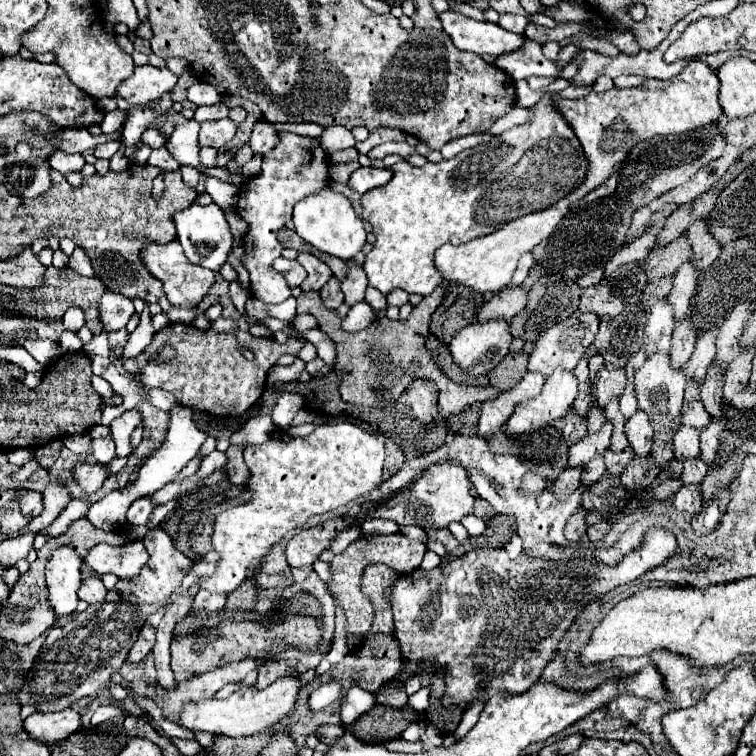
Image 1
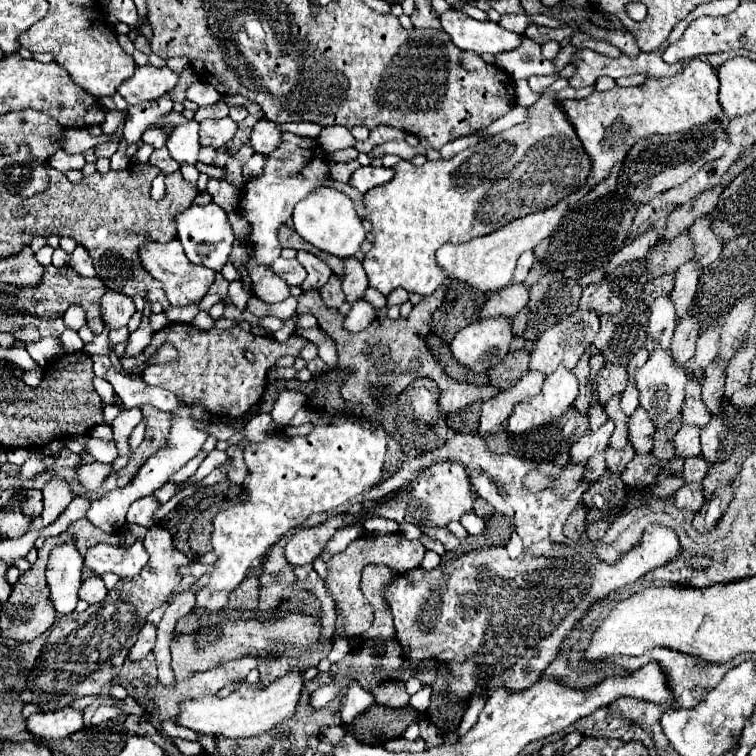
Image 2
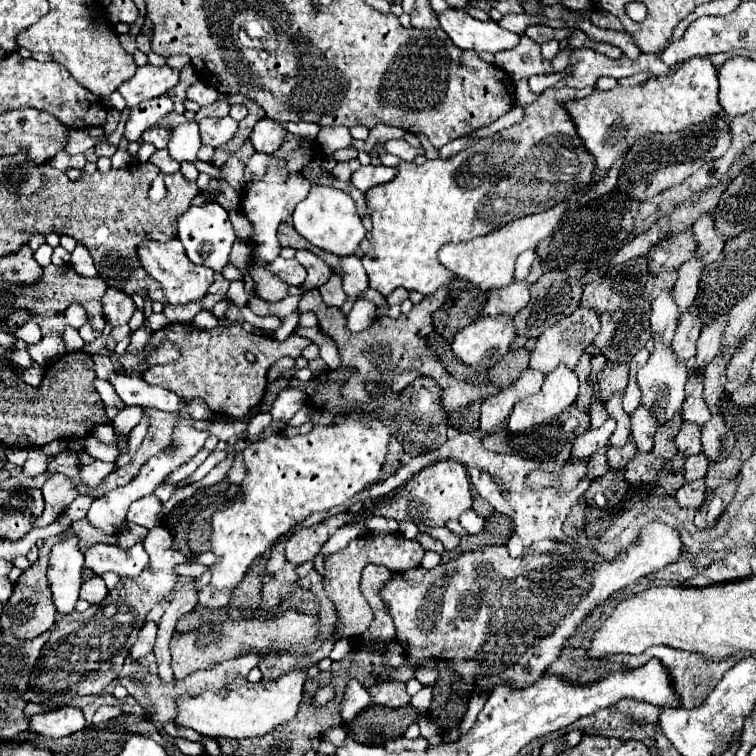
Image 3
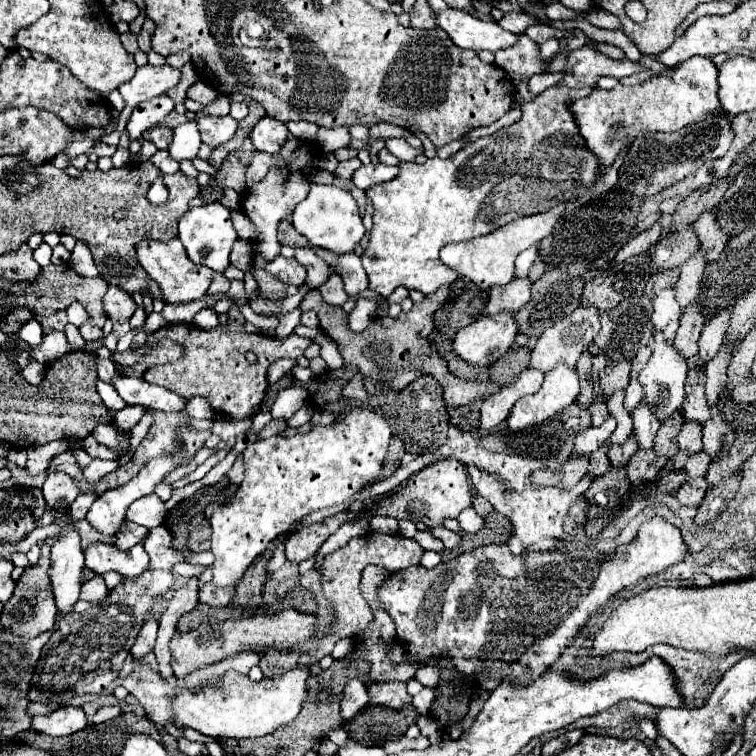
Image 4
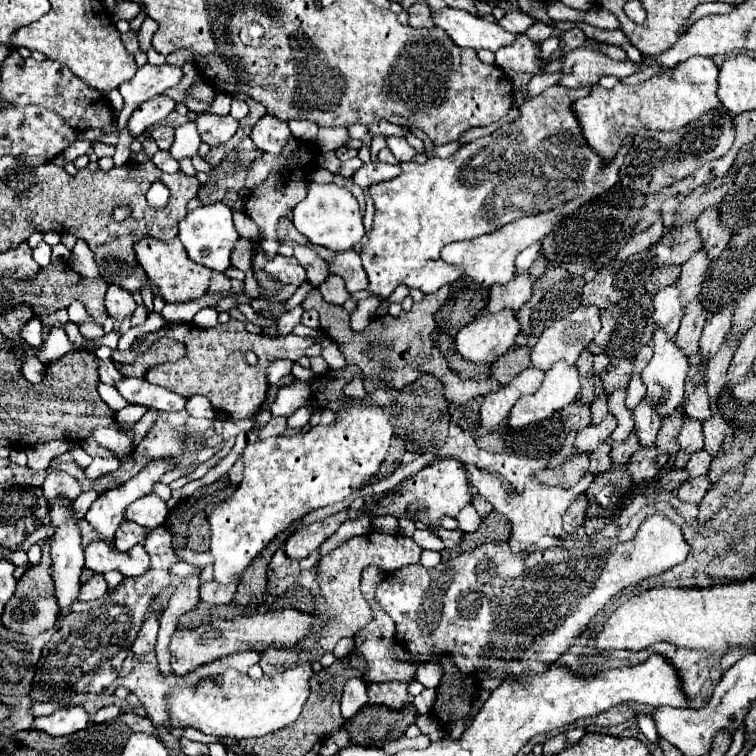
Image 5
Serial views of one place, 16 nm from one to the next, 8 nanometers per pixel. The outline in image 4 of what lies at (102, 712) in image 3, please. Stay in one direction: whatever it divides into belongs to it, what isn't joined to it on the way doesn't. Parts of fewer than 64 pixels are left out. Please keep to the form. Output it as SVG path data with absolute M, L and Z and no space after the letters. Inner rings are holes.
M107 706L100 708L92 718L93 724L99 724L106 722L113 718L116 718L122 713L121 709L117 706Z

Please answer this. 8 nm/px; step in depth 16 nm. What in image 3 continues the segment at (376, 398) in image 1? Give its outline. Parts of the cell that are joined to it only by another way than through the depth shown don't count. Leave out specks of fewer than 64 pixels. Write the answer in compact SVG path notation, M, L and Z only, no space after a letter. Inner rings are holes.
M440 286L434 294L424 296L424 300L420 304L416 304L408 316L400 316L398 320L380 316L362 332L346 330L346 326L344 326L346 316L338 308L326 306L322 302L322 296L318 290L308 290L306 294L302 294L302 298L298 302L298 312L300 314L314 312L318 318L320 330L326 332L338 346L342 368L354 368L354 374L342 386L342 396L346 400L370 404L372 394L366 390L368 382L378 388L386 386L392 394L400 394L402 388L406 388L412 380L416 380L416 374L418 374L418 376L430 376L438 382L438 386L442 388L442 396L440 396L442 408L444 408L444 412L452 412L452 410L458 410L474 400L486 400L488 396L494 396L496 392L500 392L500 388L490 382L488 384L470 384L470 382L460 382L460 380L452 378L446 372L444 364L428 348L426 338L432 332L432 314L434 314L434 310L438 310L442 306L442 302L446 300L446 294L448 294L448 286Z

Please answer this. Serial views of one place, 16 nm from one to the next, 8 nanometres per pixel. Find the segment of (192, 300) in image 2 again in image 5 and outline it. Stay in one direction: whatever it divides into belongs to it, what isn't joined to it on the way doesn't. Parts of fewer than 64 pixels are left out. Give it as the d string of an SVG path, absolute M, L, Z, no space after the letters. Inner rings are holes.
M144 238L136 244L136 256L140 266L146 270L148 278L160 288L160 294L166 302L190 302L198 300L206 294L212 278L212 270L194 264L188 260L188 254L184 252L184 246L180 244L180 238L172 238L168 242Z

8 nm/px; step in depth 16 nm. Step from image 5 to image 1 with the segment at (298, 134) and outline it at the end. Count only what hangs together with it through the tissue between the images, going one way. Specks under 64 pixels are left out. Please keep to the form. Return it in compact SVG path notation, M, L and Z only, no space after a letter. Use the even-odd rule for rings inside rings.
M276 124L276 128L284 128L284 130L292 130L292 132L298 132L298 134L304 134L304 136L320 136L324 132L322 126L318 124Z

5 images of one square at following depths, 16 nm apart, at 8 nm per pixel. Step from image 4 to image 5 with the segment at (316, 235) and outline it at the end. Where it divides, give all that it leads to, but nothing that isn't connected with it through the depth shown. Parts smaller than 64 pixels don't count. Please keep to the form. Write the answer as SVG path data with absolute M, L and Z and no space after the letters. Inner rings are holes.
M310 182L308 196L300 204L296 204L292 222L294 222L296 230L310 240L310 244L320 244L320 246L326 246L334 252L354 250L356 244L366 234L356 198L350 194L350 190L340 188L336 184Z

